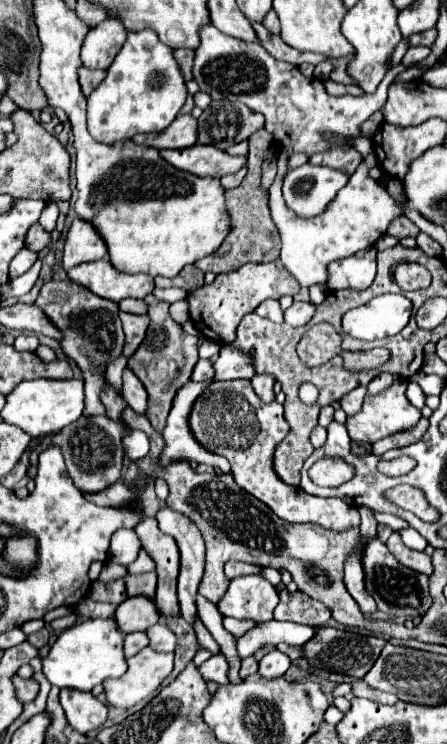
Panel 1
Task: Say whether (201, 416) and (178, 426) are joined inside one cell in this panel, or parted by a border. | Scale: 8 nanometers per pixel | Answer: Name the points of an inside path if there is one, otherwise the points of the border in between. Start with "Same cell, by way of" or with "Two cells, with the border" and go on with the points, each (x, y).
Two cells, with the border (205, 389), (198, 397), (198, 400), (193, 402), (192, 412), (189, 414), (188, 419), (189, 428), (192, 428), (193, 436), (203, 446)

